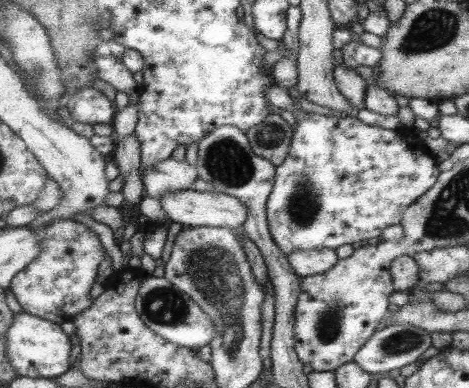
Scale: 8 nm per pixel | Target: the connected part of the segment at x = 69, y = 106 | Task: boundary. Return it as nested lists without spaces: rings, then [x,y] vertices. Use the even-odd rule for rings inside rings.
[[[92,87],[77,89],[72,95],[66,94],[62,99],[68,113],[78,123],[88,123],[91,126],[94,124],[110,124],[116,112],[114,104],[103,93]]]

